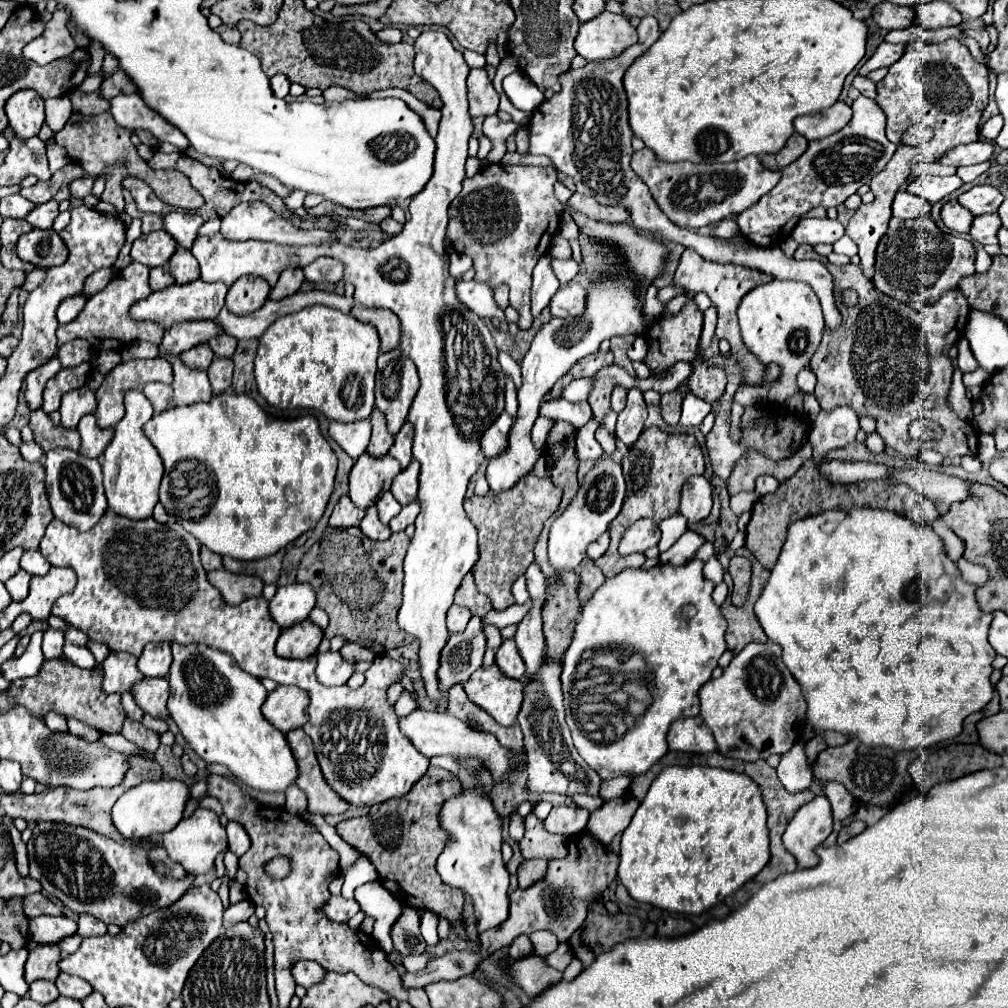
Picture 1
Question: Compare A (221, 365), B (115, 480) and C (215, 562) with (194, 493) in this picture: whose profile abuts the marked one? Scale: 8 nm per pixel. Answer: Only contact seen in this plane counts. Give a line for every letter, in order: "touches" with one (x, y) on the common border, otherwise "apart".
A: touches (221, 392)
B: touches (157, 452)
C: touches (211, 550)

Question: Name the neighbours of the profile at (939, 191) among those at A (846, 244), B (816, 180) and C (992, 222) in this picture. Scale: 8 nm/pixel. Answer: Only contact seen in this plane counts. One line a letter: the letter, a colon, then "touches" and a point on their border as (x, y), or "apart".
A: apart
B: apart
C: apart

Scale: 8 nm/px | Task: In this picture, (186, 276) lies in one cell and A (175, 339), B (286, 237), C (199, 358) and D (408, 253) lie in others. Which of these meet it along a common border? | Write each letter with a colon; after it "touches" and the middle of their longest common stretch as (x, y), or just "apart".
A: apart
B: apart
C: apart
D: touches (196, 261)

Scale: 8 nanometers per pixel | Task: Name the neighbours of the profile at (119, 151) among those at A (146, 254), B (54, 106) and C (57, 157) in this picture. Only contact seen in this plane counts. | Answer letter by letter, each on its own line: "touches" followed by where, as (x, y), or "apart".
A: apart
B: touches (64, 124)
C: touches (64, 147)

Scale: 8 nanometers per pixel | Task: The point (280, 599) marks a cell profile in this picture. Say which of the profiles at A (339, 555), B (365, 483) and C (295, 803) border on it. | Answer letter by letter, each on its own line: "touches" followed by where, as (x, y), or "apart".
A: touches (311, 588)
B: apart
C: apart

